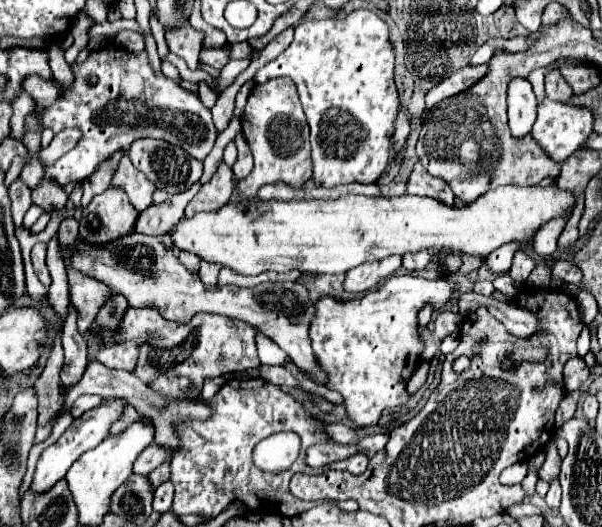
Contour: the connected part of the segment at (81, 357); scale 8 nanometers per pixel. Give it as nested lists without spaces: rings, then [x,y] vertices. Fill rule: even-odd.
[[[69,302],[67,312],[69,314],[63,326],[63,334],[61,334],[63,350],[65,350],[65,366],[61,370],[61,380],[65,388],[73,388],[81,380],[81,374],[85,372],[85,366],[87,366],[87,346],[85,346],[87,336],[81,336],[75,328],[77,310],[73,310],[71,302]]]

